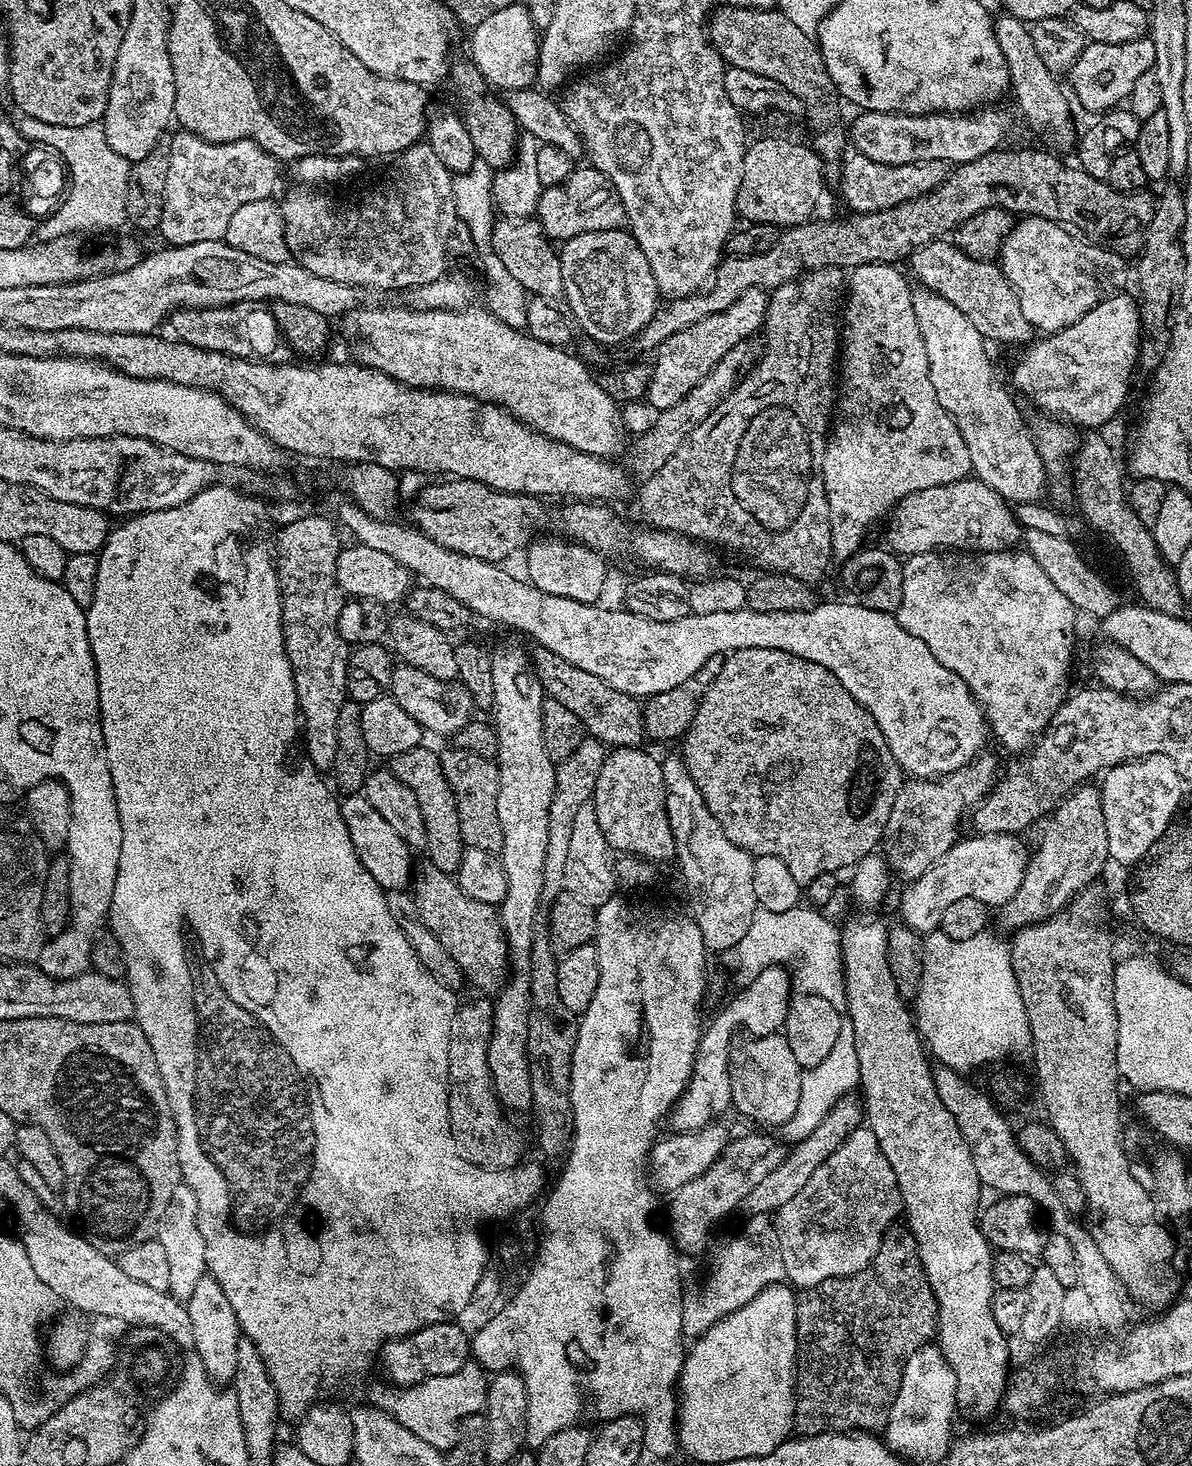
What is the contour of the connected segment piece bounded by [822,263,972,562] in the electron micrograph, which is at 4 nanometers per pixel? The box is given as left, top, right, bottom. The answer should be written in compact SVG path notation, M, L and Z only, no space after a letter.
M895 263L859 265L851 269L850 279L846 284L846 307L842 312L842 359L838 364L838 398L840 394L840 404L838 400L838 407L834 412L834 423L831 425L830 435L827 437L824 457L822 458L822 478L826 490L826 502L830 506L832 554L840 562L850 559L856 552L865 547L866 541L864 539L867 538L868 531L880 519L881 523L902 498L906 498L908 494L914 494L918 490L930 490L930 486L942 486L946 482L963 480L972 472L970 450L966 448L966 442L962 440L962 434L958 430L954 418L950 418L938 402L938 394L934 392L934 385L930 383L930 366L926 358L926 346L922 342L922 334L918 330L918 322L914 318L913 285L908 285L909 277L907 275L904 277L896 267Z

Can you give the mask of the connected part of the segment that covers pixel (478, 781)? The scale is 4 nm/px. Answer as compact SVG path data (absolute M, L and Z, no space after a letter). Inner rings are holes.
M449 746L440 752L446 782L454 790L458 806L460 839L465 845L478 850L499 853L502 846L502 822L498 822L498 778L500 770L491 759L480 757L468 749Z

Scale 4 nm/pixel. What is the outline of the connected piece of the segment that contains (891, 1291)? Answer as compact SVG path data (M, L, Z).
M893 1226L884 1234L884 1243L880 1245L878 1254L865 1268L852 1276L830 1278L826 1282L818 1282L818 1286L807 1289L796 1301L796 1418L794 1428L800 1436L821 1436L823 1432L870 1432L883 1433L888 1427L890 1410L894 1406L894 1398L898 1398L898 1390L902 1382L902 1370L919 1348L924 1347L937 1335L940 1322L940 1311L936 1305L936 1295L926 1278L926 1270L920 1261L918 1246L914 1238L903 1227Z

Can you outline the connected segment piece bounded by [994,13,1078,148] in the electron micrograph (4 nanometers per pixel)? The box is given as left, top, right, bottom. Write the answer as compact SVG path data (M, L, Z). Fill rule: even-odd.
M1003 13L995 19L996 37L1004 55L1004 64L1008 68L1010 92L1016 95L1016 104L1024 111L1024 116L1040 132L1049 132L1052 140L1060 148L1068 148L1077 143L1077 133L1072 133L1072 108L1067 91L1060 89L1057 73L1048 69L1046 62L1038 58L1034 50L1032 33L1025 21L1010 13ZM1068 100L1069 104L1068 105ZM1072 107L1072 108L1071 108Z

